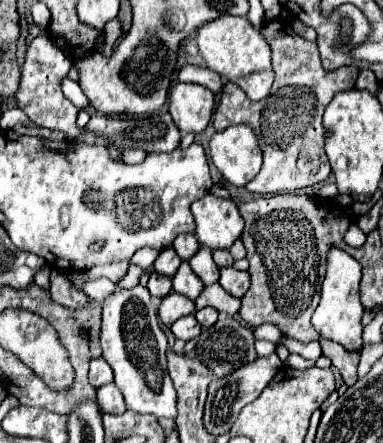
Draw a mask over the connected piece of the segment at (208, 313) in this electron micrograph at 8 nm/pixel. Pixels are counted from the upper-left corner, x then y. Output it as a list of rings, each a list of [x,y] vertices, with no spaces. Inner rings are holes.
[[[207,306],[207,308],[203,308],[203,310],[197,310],[197,312],[195,312],[195,318],[197,318],[197,322],[199,322],[201,326],[209,328],[209,326],[213,326],[215,320],[217,320],[217,310]]]

